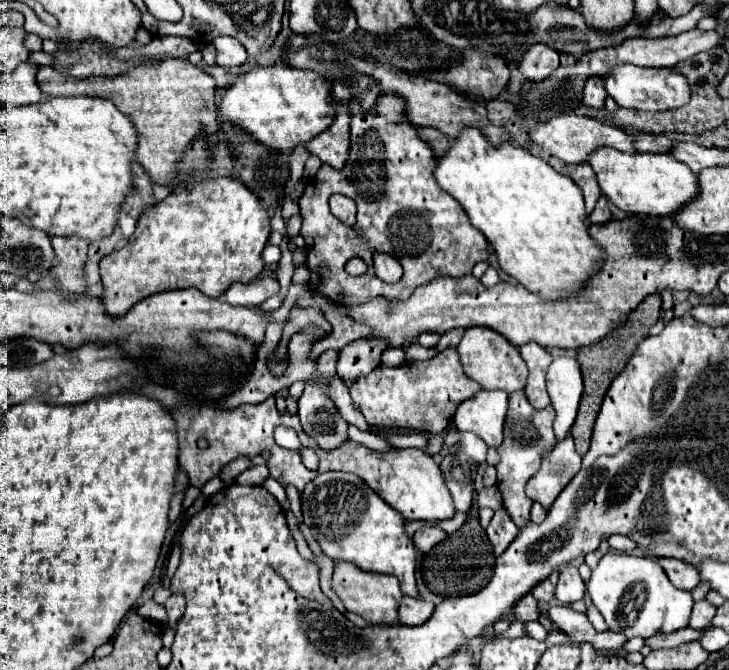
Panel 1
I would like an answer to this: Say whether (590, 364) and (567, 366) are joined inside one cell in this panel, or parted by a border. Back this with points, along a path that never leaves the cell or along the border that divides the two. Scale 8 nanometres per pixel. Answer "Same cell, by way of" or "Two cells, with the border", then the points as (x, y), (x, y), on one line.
Two cells, with the border (575, 355), (578, 360), (578, 363), (580, 364), (580, 369), (583, 377)

